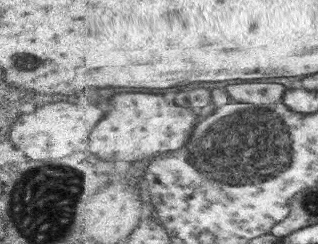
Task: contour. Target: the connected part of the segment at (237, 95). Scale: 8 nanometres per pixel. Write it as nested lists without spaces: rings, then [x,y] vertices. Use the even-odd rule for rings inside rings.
[[[245,83],[227,85],[227,94],[235,102],[268,106],[284,101],[284,95],[289,90],[279,83]]]

